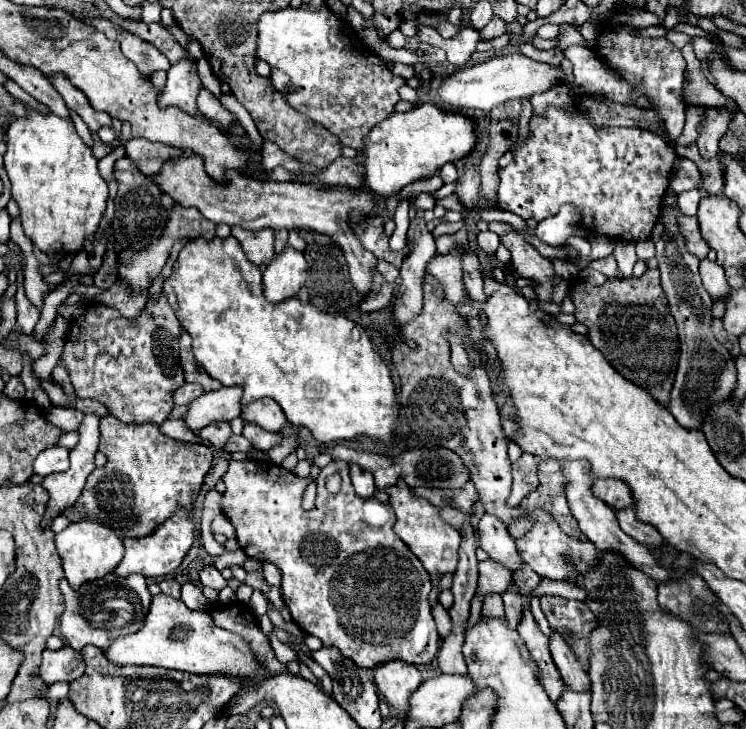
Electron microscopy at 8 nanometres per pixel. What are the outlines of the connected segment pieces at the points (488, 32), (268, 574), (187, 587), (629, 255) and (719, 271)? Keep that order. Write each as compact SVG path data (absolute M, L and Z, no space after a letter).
M492 17L490 23L480 31L480 37L482 39L494 39L494 37L500 37L504 33L504 21L500 17Z
M264 563L264 579L272 587L280 587L280 569L274 563Z
M184 583L182 585L182 601L190 607L190 609L206 609L208 607L208 601L206 597L202 595L202 589L198 585L192 585L192 583Z
M616 243L612 255L616 257L622 275L624 275L624 277L630 277L630 275L632 275L632 267L634 267L634 263L638 261L636 251L634 251L634 245L630 245L630 243Z
M710 259L700 261L700 277L702 277L704 289L712 295L714 301L722 299L730 291L724 277L724 269L716 261L710 261Z

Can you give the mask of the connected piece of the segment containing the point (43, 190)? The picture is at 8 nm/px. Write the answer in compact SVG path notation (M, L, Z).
M26 111L26 117L14 117L6 131L8 151L4 155L4 167L12 183L12 197L18 201L20 219L24 233L34 241L40 251L82 251L84 239L92 239L98 229L100 217L106 209L108 185L98 175L98 159L92 149L76 135L74 123L70 119L56 117L54 113L43 115L40 112Z

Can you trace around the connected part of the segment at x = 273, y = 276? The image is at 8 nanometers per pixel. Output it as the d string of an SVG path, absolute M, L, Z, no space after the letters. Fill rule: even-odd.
M286 245L282 253L274 255L274 259L264 269L262 283L266 299L280 303L288 297L294 297L306 281L306 269L308 265L302 251Z

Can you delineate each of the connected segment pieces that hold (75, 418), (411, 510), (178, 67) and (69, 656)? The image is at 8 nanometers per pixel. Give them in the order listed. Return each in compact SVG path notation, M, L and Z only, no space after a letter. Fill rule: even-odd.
M50 407L46 411L46 419L58 427L60 431L64 433L70 433L70 431L76 431L76 427L80 425L80 419L84 417L82 411L76 411L76 409L62 409L62 407Z
M396 483L392 487L386 489L386 493L390 495L390 505L396 513L396 525L394 531L396 535L410 547L410 551L422 561L424 569L430 575L454 575L456 565L458 565L458 547L460 547L460 533L458 529L450 527L448 523L444 523L438 515L438 507L434 507L432 503L428 503L422 497L416 497L410 487L406 487L406 483Z
M176 63L168 71L168 81L158 97L158 105L161 108L176 105L192 115L198 115L200 113L196 105L198 89L200 89L200 81L192 63ZM161 101L172 101L172 105Z
M62 647L58 651L44 651L42 663L38 667L38 677L50 685L56 681L74 681L84 673L84 661L80 659L78 651L70 647Z

